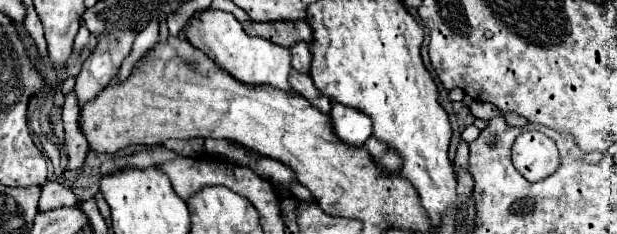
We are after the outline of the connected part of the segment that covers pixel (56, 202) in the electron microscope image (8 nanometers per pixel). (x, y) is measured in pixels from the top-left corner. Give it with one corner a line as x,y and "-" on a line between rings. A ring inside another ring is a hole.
49,182
43,186
41,200
39,200
39,212
47,212
51,208
61,208
76,205
76,197
71,189
65,188
59,182

